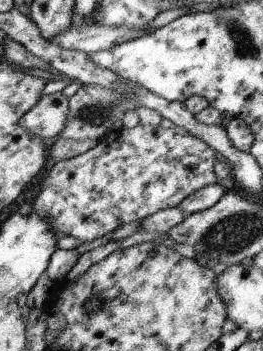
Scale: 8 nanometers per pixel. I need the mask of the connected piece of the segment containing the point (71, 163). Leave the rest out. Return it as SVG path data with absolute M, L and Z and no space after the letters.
M140 124L134 128L119 128L105 133L87 152L56 162L43 178L44 182L39 186L31 207L38 218L48 222L55 235L73 237L80 243L91 242L158 210L178 207L192 192L216 184L218 181L213 172L215 162L215 151L184 128L174 126L164 130L159 125Z

